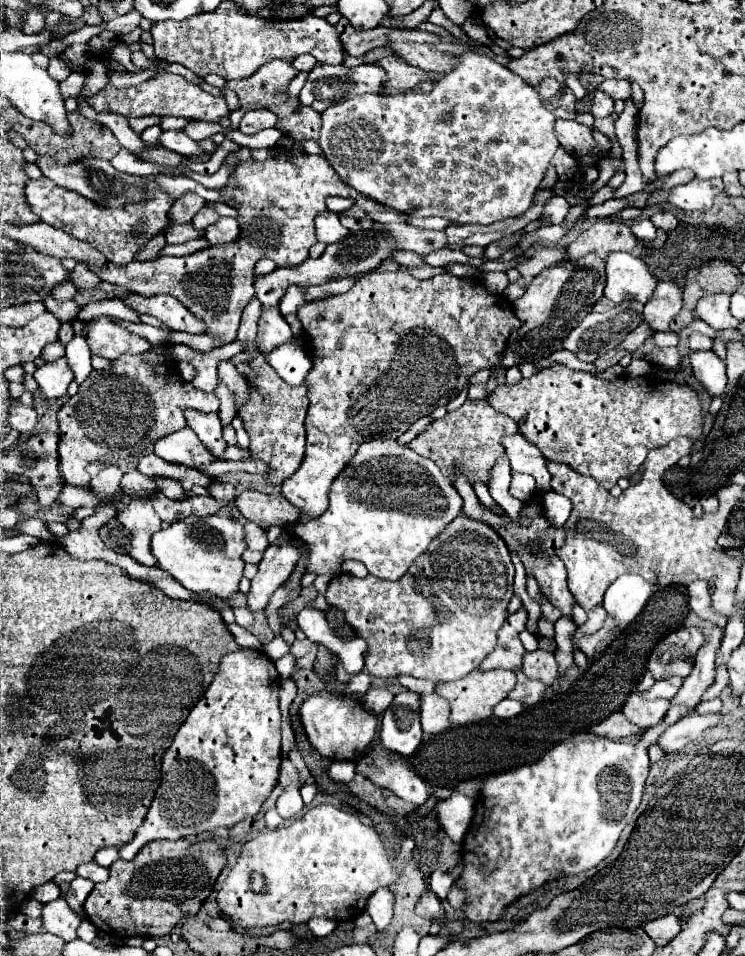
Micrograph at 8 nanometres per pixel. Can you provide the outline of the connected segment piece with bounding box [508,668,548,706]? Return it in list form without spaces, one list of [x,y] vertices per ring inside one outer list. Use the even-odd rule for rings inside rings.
[[[516,668],[514,672],[518,676],[518,682],[516,682],[516,688],[508,696],[514,698],[514,700],[520,700],[524,706],[538,704],[544,698],[544,694],[548,690],[548,684],[544,684],[542,680],[528,678],[520,668]]]

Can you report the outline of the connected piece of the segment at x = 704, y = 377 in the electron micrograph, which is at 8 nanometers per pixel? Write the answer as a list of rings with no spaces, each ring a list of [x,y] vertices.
[[[710,350],[710,352],[690,352],[690,362],[694,368],[696,380],[708,390],[712,398],[722,396],[726,390],[726,366],[724,362]]]

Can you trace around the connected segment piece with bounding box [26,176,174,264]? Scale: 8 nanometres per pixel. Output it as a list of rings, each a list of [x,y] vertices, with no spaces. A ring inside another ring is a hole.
[[[42,176],[38,180],[28,180],[26,200],[28,200],[28,206],[32,208],[32,212],[42,222],[52,224],[54,228],[60,228],[78,240],[92,244],[98,252],[108,256],[108,260],[112,260],[114,264],[130,264],[134,260],[134,256],[156,234],[164,232],[164,228],[168,226],[168,220],[170,220],[168,212],[174,204],[174,200],[168,196],[168,192],[162,190],[156,182],[152,182],[148,178],[144,180],[144,190],[154,192],[154,198],[148,198],[142,202],[130,202],[130,204],[118,206],[118,208],[106,208],[106,206],[94,204],[92,200],[80,196],[78,192],[60,188],[60,186],[52,184],[52,180]],[[138,224],[142,224],[142,226],[138,228]]]

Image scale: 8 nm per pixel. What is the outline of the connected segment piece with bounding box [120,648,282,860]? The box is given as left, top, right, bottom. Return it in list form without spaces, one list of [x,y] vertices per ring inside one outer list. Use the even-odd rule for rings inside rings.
[[[240,648],[222,658],[218,674],[204,692],[202,700],[190,710],[190,716],[178,728],[170,748],[162,758],[162,782],[148,808],[144,822],[138,826],[132,842],[120,848],[122,860],[132,860],[140,848],[152,840],[180,840],[210,832],[218,826],[232,826],[248,816],[258,814],[264,800],[278,784],[280,768],[280,710],[278,686],[280,676],[274,662],[260,650]]]

